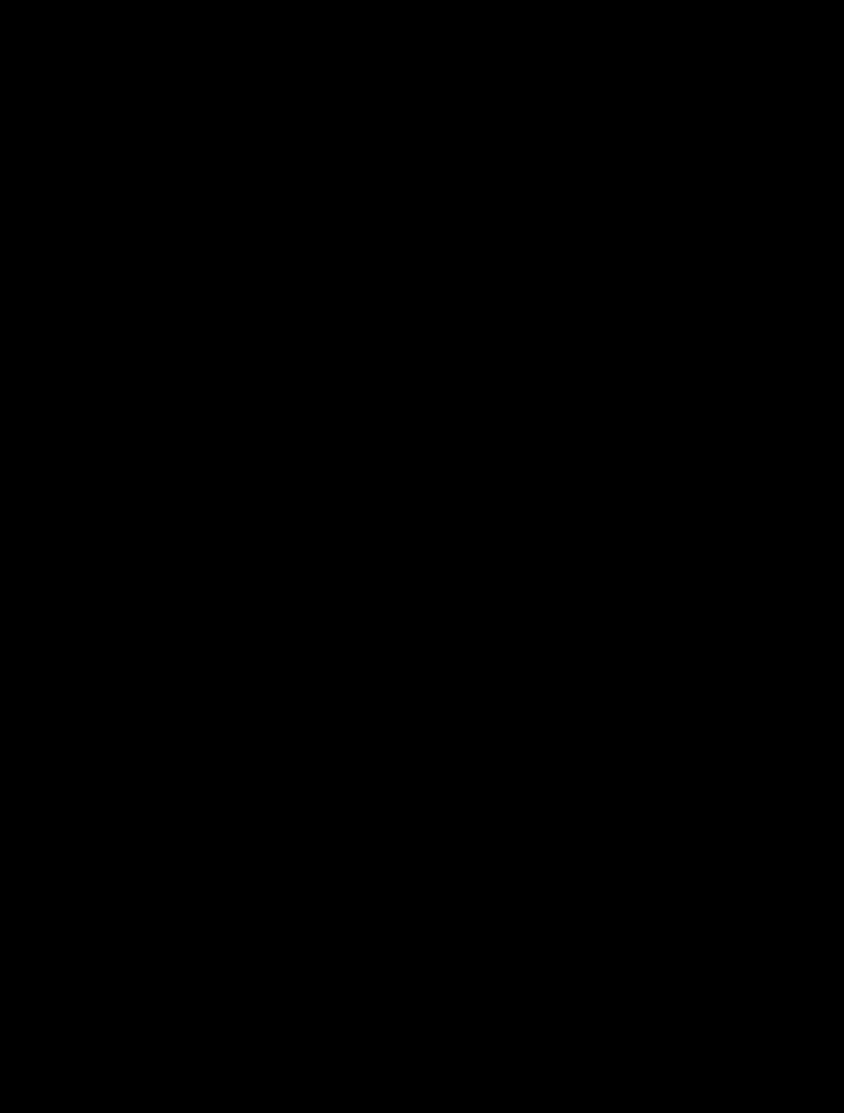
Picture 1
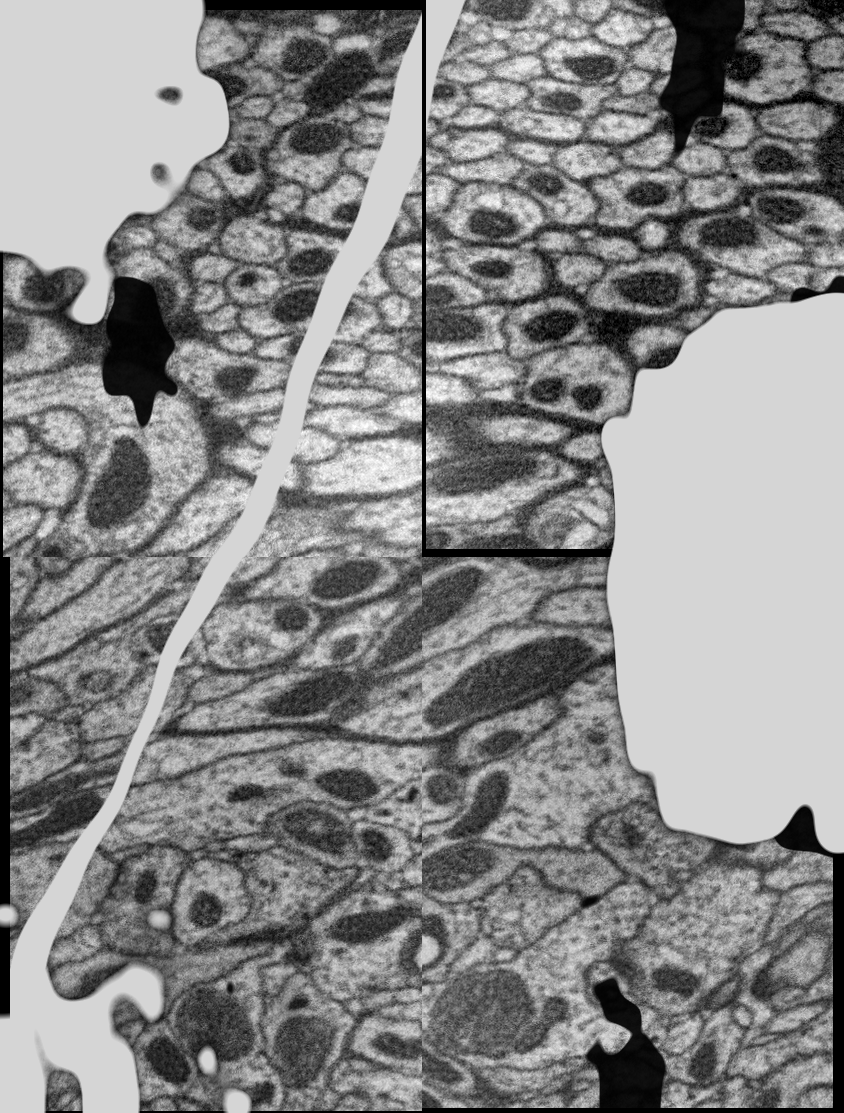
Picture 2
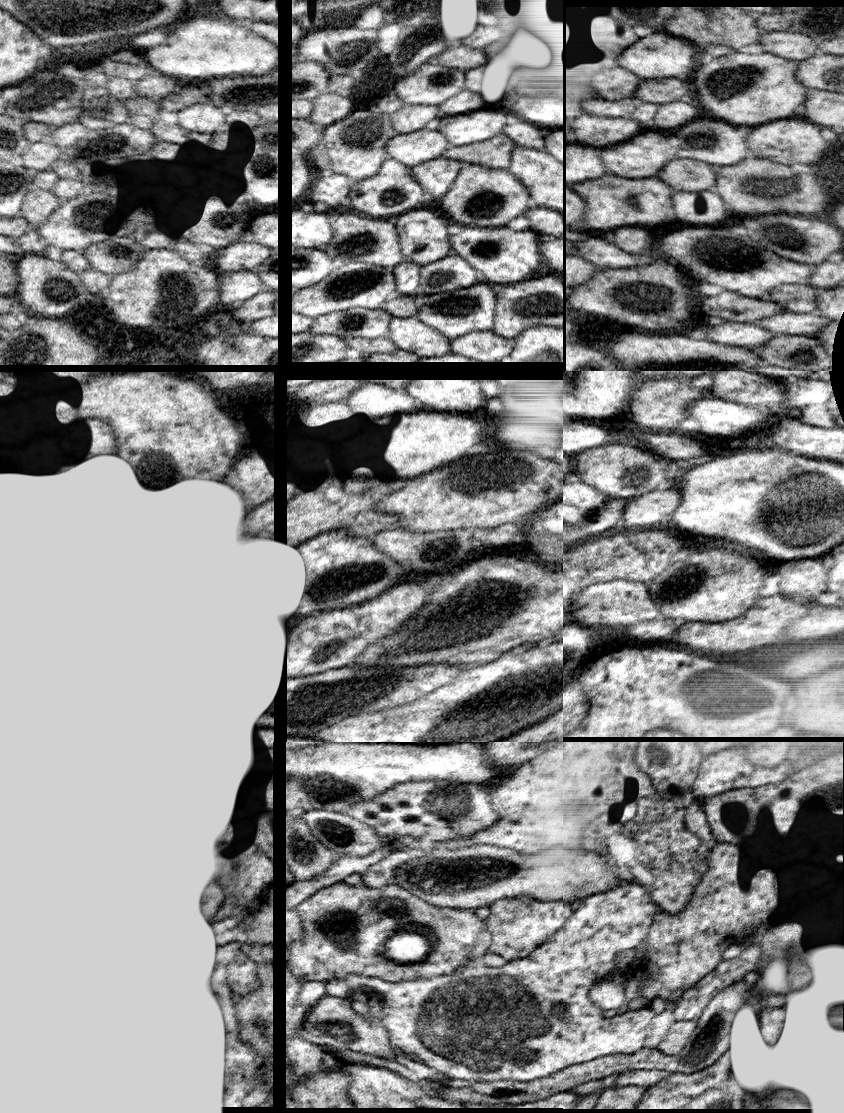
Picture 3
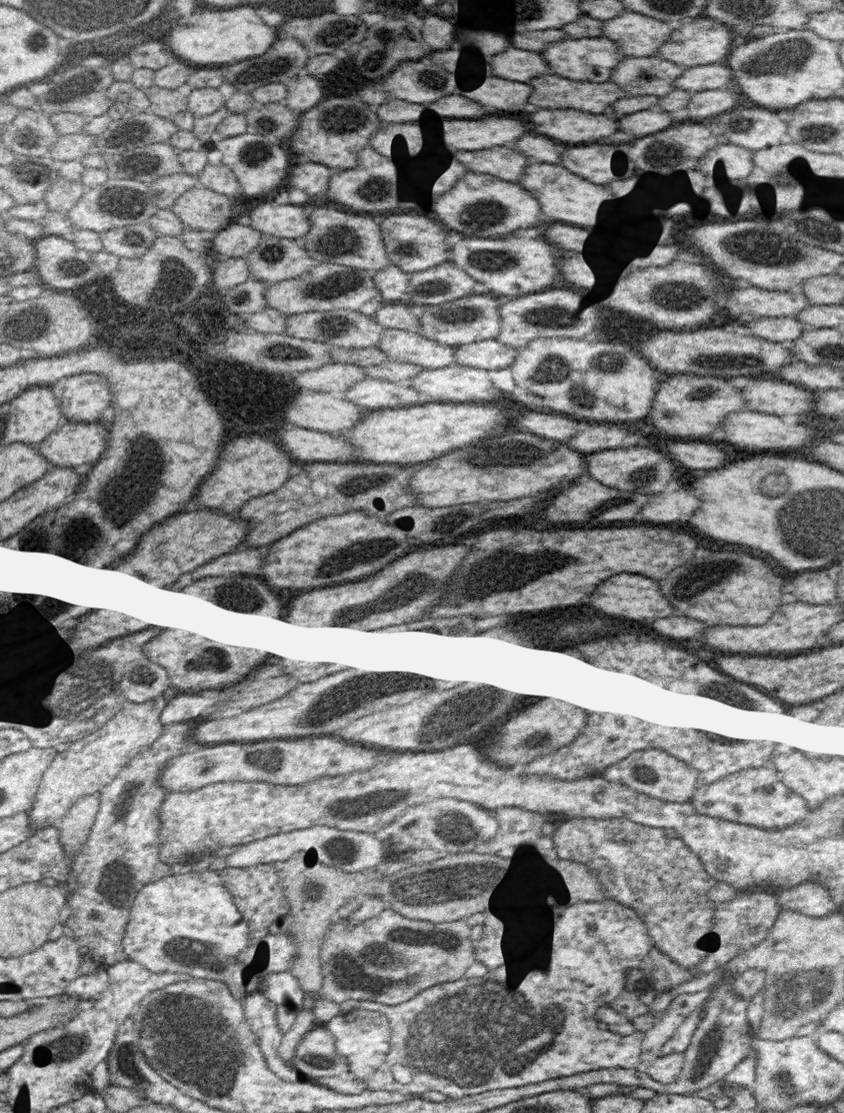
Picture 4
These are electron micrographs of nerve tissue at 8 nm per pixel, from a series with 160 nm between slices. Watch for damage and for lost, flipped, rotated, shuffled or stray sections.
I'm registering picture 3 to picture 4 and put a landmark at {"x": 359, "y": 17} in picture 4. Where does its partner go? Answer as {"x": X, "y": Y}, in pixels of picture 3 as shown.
{"x": 388, "y": 31}

